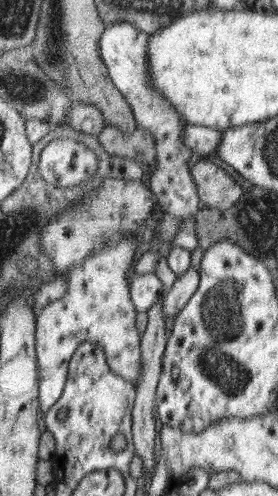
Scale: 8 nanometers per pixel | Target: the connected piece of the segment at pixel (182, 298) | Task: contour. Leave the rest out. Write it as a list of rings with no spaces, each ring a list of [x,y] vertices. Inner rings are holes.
[[[190,267],[186,273],[178,276],[172,288],[168,289],[162,303],[164,321],[175,321],[180,309],[190,301],[199,287],[199,271]]]

